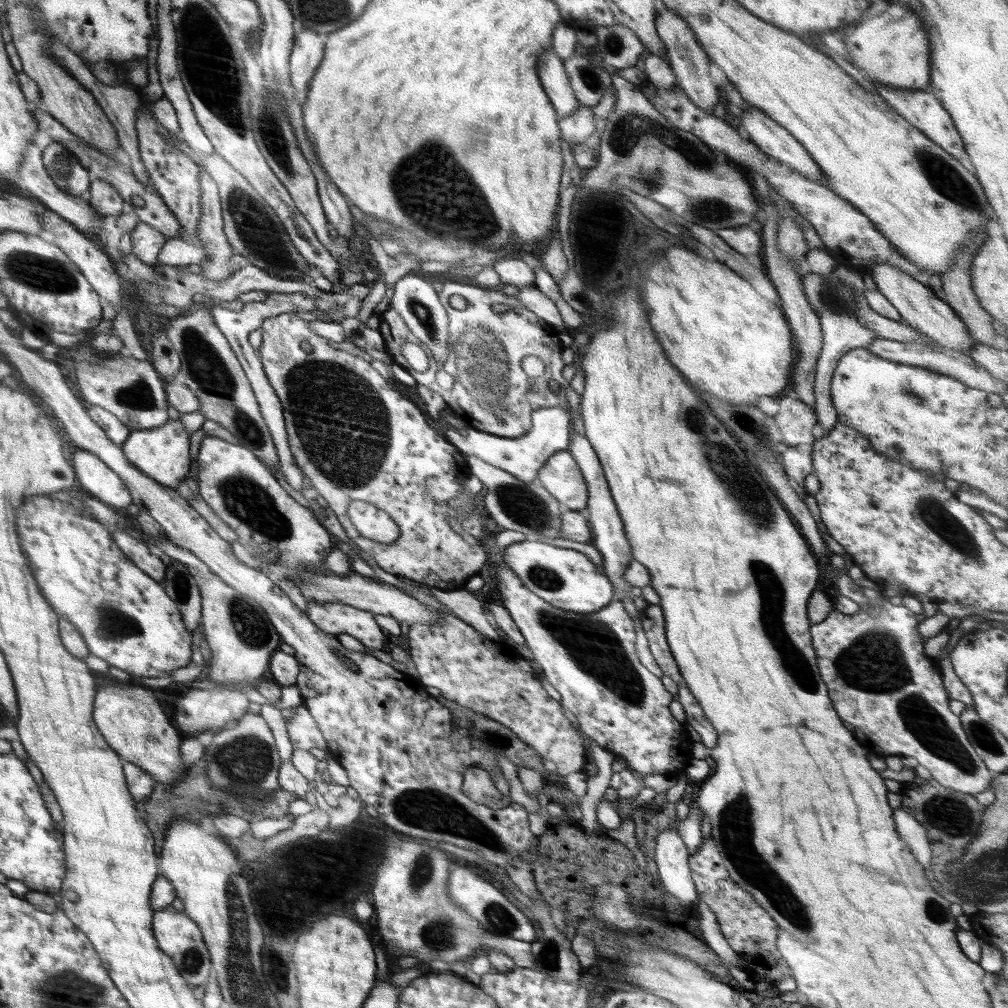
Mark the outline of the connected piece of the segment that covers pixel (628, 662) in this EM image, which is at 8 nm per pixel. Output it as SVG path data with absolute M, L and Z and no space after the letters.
M500 560L496 572L498 590L502 596L500 604L506 607L513 622L520 629L526 646L542 667L546 680L560 692L560 704L578 724L578 729L598 742L604 750L624 758L637 774L685 771L694 759L690 749L691 739L684 724L674 719L668 709L674 696L666 691L659 677L640 663L634 647L634 622L625 612L622 601L614 599L607 607L597 610L598 612L566 612L528 590L510 565L503 560Z

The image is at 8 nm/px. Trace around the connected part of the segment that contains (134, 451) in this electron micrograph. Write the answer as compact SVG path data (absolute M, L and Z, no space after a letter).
M168 419L162 426L130 432L121 445L126 458L140 473L158 482L162 487L176 490L188 478L190 472L190 437L184 430L182 421Z

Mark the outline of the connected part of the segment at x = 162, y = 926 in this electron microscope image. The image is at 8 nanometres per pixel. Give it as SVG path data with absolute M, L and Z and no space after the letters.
M171 904L162 910L155 910L154 935L160 950L165 952L176 965L180 976L188 985L195 988L206 984L211 969L211 959L199 926L183 912L176 911Z

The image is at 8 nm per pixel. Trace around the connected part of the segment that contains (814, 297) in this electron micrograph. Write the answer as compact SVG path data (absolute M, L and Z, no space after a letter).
M835 271L829 276L814 274L809 272L802 278L802 282L806 287L806 296L811 304L811 307L816 311L821 322L822 329L822 351L816 362L815 375L815 410L816 424L812 429L812 434L815 440L820 440L826 436L839 422L839 418L833 404L831 402L831 381L834 375L834 370L838 365L838 360L851 352L853 349L868 347L878 338L874 331L862 326L857 319L857 302L853 296L851 286L842 282L836 275Z

